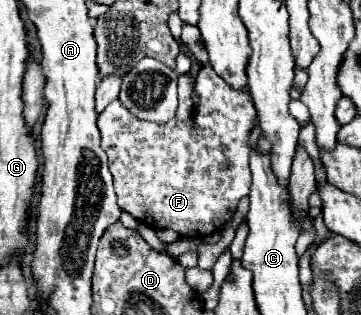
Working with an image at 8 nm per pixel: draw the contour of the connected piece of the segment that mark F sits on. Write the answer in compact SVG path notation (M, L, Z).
M201 65L197 73L195 93L199 103L195 107L195 117L179 121L177 117L171 123L153 123L133 117L133 113L123 107L119 99L109 103L99 115L97 125L101 131L101 145L109 157L109 171L115 179L115 193L119 207L131 213L137 221L153 229L173 229L181 237L207 237L219 229L235 215L237 205L243 197L249 195L251 171L249 171L249 129L253 127L257 113L253 101L247 93L231 89L223 83L221 77L209 67Z

